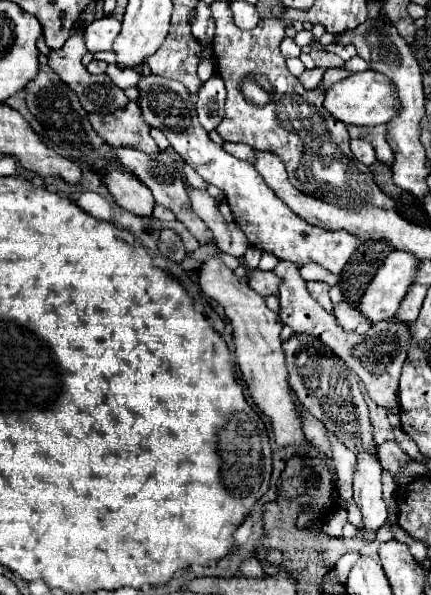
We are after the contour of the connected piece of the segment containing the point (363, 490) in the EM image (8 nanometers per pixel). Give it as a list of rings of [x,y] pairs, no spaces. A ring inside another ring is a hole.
[[[358,453],[358,471],[354,479],[354,499],[362,511],[360,537],[370,543],[376,539],[376,531],[386,523],[386,503],[382,499],[380,485],[380,461],[376,455]]]

